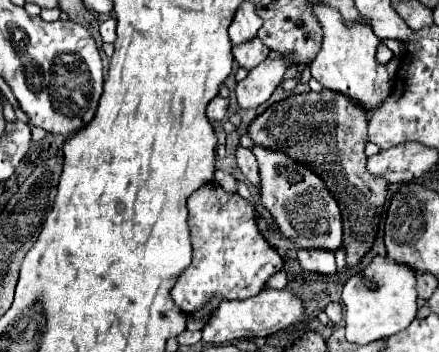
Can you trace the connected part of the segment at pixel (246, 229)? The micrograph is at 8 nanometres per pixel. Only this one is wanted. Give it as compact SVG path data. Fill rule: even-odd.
M209 181L191 193L187 209L193 261L177 277L177 283L171 289L171 299L185 315L201 311L217 295L227 301L257 295L265 287L267 279L281 271L283 259L261 235L251 201L239 197L237 193L227 193L219 183Z

